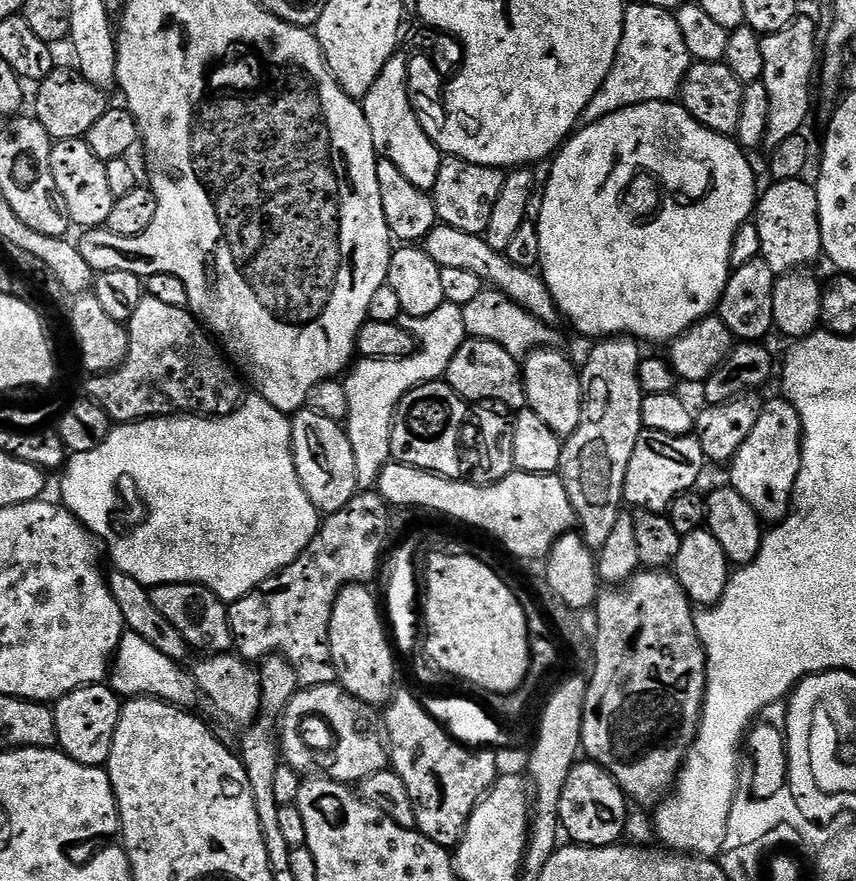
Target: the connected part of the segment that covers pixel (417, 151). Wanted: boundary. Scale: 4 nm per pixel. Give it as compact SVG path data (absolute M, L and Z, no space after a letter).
M395 54L384 65L368 93L362 99L362 107L366 114L366 122L370 122L370 134L374 138L377 157L394 162L398 171L418 190L431 193L432 187L438 182L438 170L442 153L426 134L412 106L408 93L408 62L407 55Z

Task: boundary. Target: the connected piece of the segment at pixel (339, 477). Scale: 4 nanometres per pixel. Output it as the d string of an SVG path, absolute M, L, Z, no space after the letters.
M301 410L291 417L292 457L298 470L298 482L306 490L306 498L314 502L316 511L331 514L342 510L356 497L354 450L350 446L345 425L311 410Z

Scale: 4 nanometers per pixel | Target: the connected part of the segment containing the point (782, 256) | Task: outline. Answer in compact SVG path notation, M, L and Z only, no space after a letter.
M801 178L792 181L778 181L769 183L769 188L759 193L754 209L754 223L758 230L758 242L760 243L759 259L770 266L777 274L803 269L812 266L816 259L821 259L824 247L822 246L822 234L818 222L818 194L807 179Z

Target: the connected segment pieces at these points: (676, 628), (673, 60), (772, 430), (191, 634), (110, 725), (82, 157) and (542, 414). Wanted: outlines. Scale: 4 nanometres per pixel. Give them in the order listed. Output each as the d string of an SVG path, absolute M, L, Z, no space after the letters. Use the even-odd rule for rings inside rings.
M640 570L625 584L605 587L596 597L595 612L594 663L582 714L582 752L616 779L629 801L656 806L673 791L704 709L708 659L696 633L694 605L671 571Z
M629 3L624 10L622 42L614 66L610 66L610 74L606 74L606 82L602 82L598 94L590 98L590 106L582 110L580 124L593 124L618 110L646 102L675 101L693 63L690 50L686 50L686 38L682 38L682 30L669 9Z
M787 398L769 399L762 415L750 430L750 438L742 442L738 454L730 462L730 486L758 513L761 521L779 522L788 515L792 506L792 491L800 469L800 443L804 437L798 410ZM772 520L772 521L768 521Z
M158 584L151 589L150 595L158 614L162 614L162 618L166 618L166 622L170 622L170 626L174 626L178 634L182 634L189 649L196 651L197 648L200 654L228 654L233 651L228 604L219 600L208 588L202 587L201 584Z
M107 683L86 685L61 697L54 704L56 713L56 743L59 751L86 766L107 765L114 730L120 721L121 697Z
M87 139L55 141L50 154L50 170L54 170L58 194L62 194L62 199L66 202L68 217L72 219L73 225L80 230L105 227L110 218L110 210L114 210L116 197L110 194L110 186L107 185L106 163L98 158L98 154L94 154L94 150L90 150Z
M539 347L527 355L522 364L522 371L528 395L527 407L532 408L534 414L538 414L538 418L542 418L542 422L546 422L550 430L554 430L554 434L558 434L561 438L572 436L574 430L578 430L578 422L582 422L582 406L584 405L584 387L580 385L580 372L577 365L575 368L555 347Z

